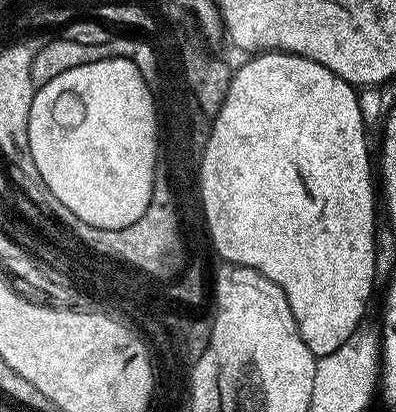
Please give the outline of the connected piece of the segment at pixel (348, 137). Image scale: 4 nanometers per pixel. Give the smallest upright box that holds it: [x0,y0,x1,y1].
[198,52,378,358]

